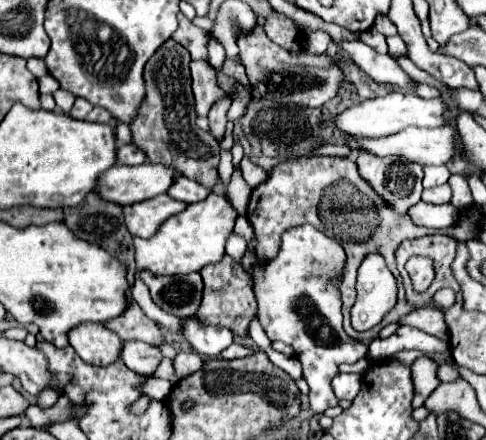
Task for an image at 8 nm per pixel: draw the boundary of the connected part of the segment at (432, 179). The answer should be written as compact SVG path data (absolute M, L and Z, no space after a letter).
M424 166L424 188L428 186L438 186L447 183L450 172L443 166Z

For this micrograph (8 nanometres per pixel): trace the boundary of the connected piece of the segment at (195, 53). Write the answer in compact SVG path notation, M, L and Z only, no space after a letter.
M178 14L178 30L172 38L190 52L192 60L208 60L208 34L206 30L192 24L188 18Z

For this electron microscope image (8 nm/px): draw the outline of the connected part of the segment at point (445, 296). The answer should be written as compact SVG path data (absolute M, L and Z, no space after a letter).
M440 289L434 296L434 302L440 306L440 308L448 308L454 304L454 291L451 289Z

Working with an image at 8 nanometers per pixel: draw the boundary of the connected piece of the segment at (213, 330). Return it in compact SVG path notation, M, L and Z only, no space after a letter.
M196 318L184 322L182 332L192 348L202 356L218 356L224 348L234 342L234 332L224 326L202 326Z

